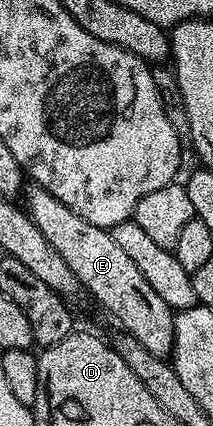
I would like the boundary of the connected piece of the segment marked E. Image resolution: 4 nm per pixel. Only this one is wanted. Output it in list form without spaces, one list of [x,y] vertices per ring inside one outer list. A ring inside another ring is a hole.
[[[37,185],[25,188],[25,199],[26,214],[41,233],[44,233],[45,240],[56,249],[57,253],[60,253],[61,257],[64,257],[65,264],[72,269],[82,283],[83,292],[87,296],[90,294],[122,326],[121,330],[125,334],[136,337],[136,341],[140,341],[140,345],[144,345],[144,349],[148,349],[148,353],[163,357],[169,356],[174,350],[175,312],[164,301],[164,297],[160,297],[160,293],[156,293],[156,289],[152,289],[152,285],[148,285],[148,281],[144,281],[144,273],[140,273],[140,269],[136,269],[136,261],[132,261],[132,257],[128,257],[128,253],[124,253],[124,249],[120,249],[120,245],[116,245],[113,234],[105,227],[92,225],[92,221],[84,221],[84,217],[72,213],[72,209],[68,209],[68,205],[64,205],[64,201],[56,201],[56,197],[52,197],[52,193],[48,193]]]

